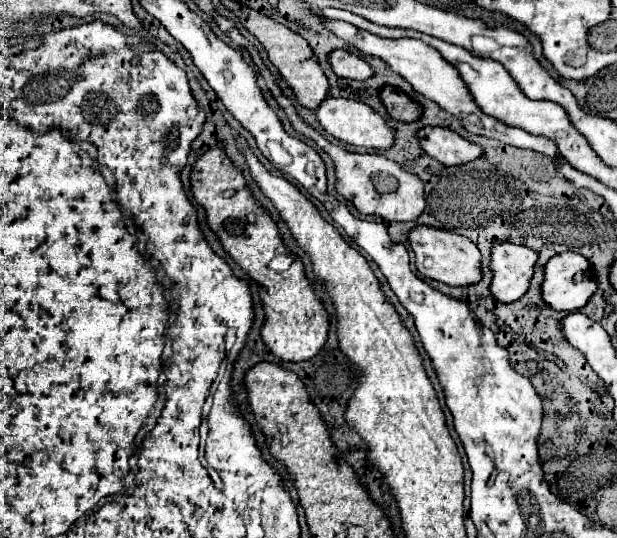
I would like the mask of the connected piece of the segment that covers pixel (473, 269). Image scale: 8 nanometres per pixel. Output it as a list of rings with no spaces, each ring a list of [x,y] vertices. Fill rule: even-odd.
[[[415,226],[409,234],[409,242],[415,252],[417,270],[431,280],[439,280],[447,286],[469,286],[469,284],[477,284],[483,278],[481,252],[465,236],[439,230],[439,228],[431,228],[431,226],[423,226],[423,228]]]

